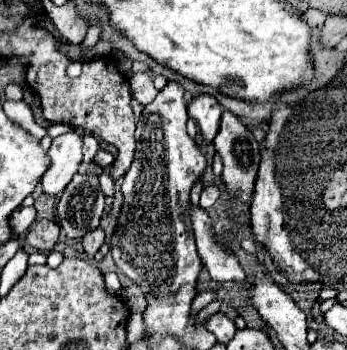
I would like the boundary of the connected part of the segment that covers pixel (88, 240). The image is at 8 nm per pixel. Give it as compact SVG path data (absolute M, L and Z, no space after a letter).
M97 228L97 230L91 230L89 234L85 234L85 236L81 238L81 246L83 246L85 254L87 254L89 258L93 258L95 252L99 250L99 246L103 244L103 240L105 240L105 234L103 234L101 228Z

